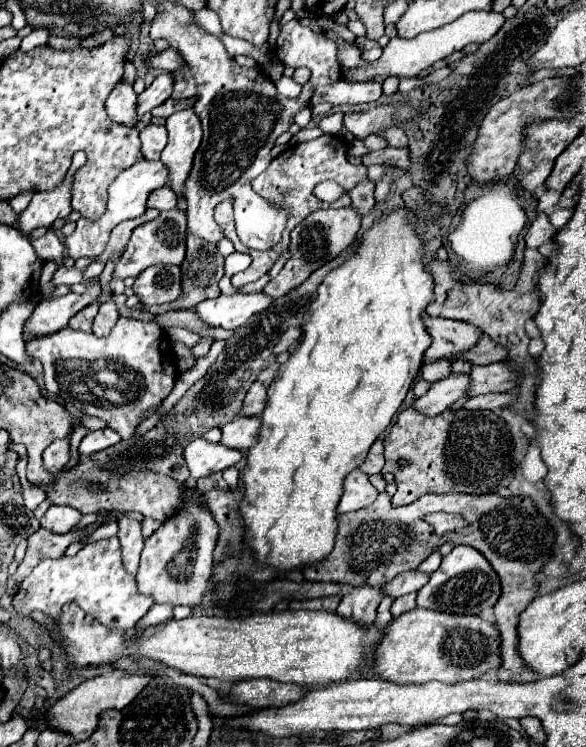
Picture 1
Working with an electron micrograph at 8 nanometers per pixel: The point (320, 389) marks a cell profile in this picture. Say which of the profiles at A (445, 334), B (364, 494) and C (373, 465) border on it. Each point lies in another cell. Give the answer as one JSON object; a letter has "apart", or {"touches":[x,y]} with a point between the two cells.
{"A":{"touches":[429,337]},"B":{"touches":[342,489]},"C":{"touches":[367,453]}}

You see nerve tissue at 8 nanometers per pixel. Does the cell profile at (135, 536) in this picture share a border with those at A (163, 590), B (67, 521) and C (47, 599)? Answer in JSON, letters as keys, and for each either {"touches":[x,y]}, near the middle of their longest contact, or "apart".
{"A":{"touches":[140,556]},"B":"apart","C":{"touches":[123,559]}}

